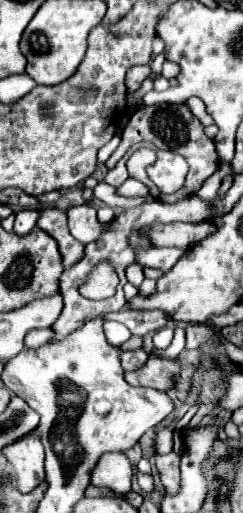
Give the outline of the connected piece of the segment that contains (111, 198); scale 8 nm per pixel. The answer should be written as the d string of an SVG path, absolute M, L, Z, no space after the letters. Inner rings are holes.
M98 183L96 187L94 187L93 195L96 199L100 199L100 201L104 201L108 207L122 207L122 209L128 209L128 207L138 207L138 205L142 205L142 203L148 203L150 199L152 199L152 195L148 195L146 199L144 197L132 197L132 199L126 199L126 197L120 197L118 193L116 193L116 189L114 187L110 187L108 183Z

